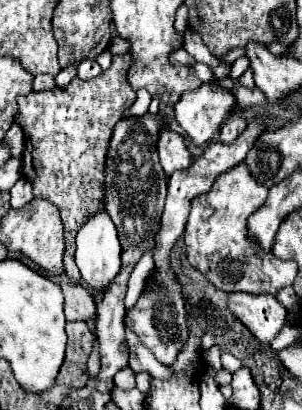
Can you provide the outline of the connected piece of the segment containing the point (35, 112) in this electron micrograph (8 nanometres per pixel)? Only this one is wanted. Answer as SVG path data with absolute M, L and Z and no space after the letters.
M115 55L113 65L95 79L73 79L67 87L55 87L53 91L39 91L27 97L19 97L17 123L25 133L25 151L21 157L23 177L33 185L33 195L49 199L61 213L65 227L65 273L73 283L81 283L73 251L75 235L81 223L93 215L93 211L105 209L105 151L109 151L109 139L113 127L125 111L135 103L137 95L129 87L127 73L133 65L133 57Z

